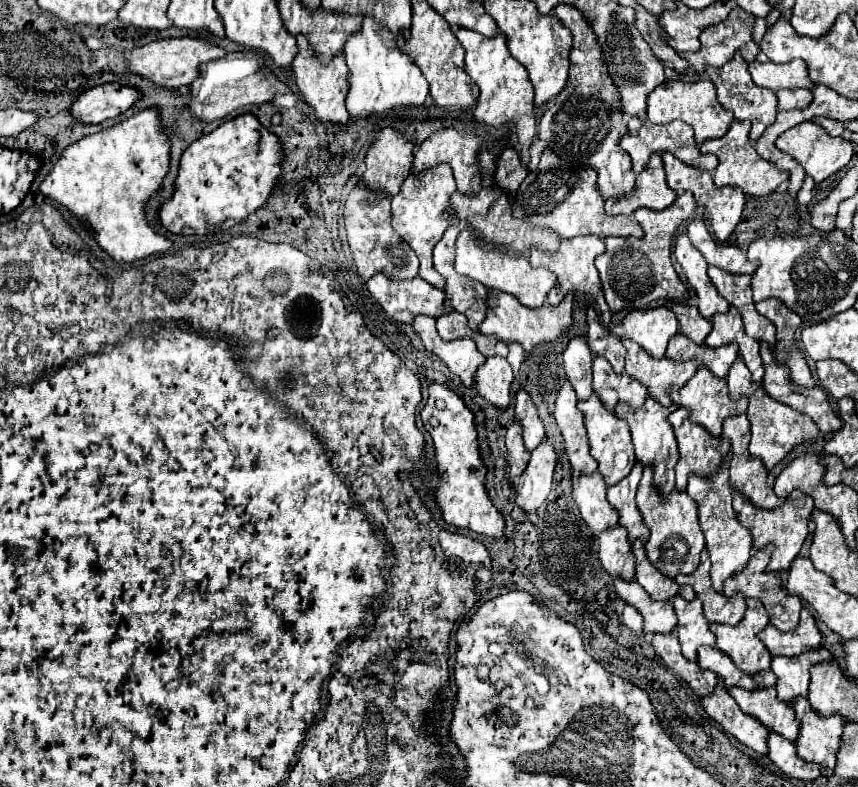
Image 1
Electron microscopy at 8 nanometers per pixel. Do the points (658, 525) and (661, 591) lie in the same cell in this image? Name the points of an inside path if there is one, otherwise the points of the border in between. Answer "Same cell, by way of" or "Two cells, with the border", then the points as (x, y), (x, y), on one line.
Two cells, with the border (646, 542), (645, 549), (648, 560), (651, 563), (653, 563), (653, 565), (661, 573), (663, 573), (663, 575), (666, 575), (671, 579), (675, 578)

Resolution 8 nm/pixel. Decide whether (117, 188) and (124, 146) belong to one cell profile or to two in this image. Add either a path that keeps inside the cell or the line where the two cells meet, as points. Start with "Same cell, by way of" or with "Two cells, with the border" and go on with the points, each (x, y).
Same cell, by way of (122, 167)

